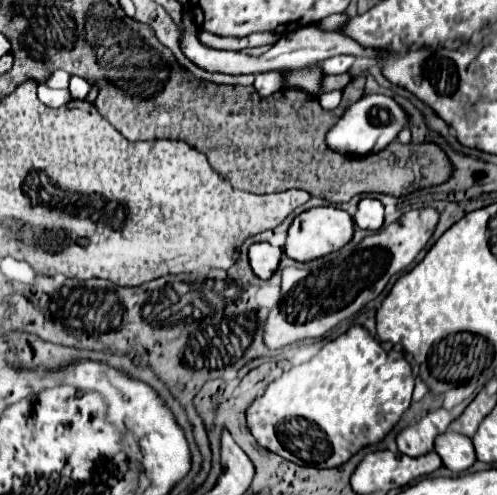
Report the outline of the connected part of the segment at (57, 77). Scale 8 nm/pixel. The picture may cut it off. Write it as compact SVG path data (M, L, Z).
M63 70L51 72L51 76L43 82L47 88L67 88L69 86L69 74Z

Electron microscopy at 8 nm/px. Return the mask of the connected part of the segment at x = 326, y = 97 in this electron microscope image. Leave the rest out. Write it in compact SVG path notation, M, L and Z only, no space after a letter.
M333 90L333 92L325 92L319 96L319 102L325 110L331 110L331 108L337 108L339 102L341 102L341 92L339 90Z

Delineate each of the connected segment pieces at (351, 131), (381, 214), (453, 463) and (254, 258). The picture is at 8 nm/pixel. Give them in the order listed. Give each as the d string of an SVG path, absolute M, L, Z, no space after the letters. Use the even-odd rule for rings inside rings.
M369 94L363 96L359 102L355 102L343 116L341 120L329 130L327 134L327 144L329 148L337 152L351 152L357 156L379 152L387 148L393 140L397 140L399 132L409 126L409 114L389 96L383 94Z
M363 198L359 202L359 210L353 216L353 220L355 220L355 226L359 226L359 228L379 230L385 222L385 208L375 198Z
M451 430L435 438L435 452L441 456L443 466L447 466L453 472L463 472L471 468L477 460L471 438L463 434L455 434Z
M257 242L249 248L251 268L261 280L269 280L275 274L281 258L283 258L283 248L273 246L269 242Z

